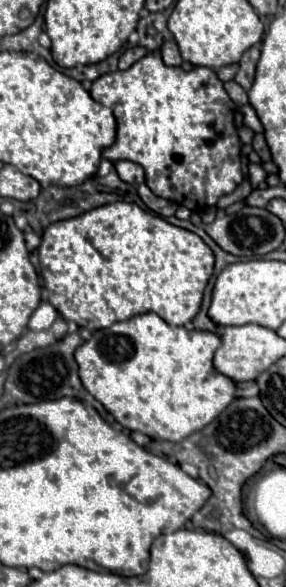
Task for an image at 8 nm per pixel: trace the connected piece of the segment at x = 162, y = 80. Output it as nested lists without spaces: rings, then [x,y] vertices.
[[[160,51],[148,53],[136,61],[126,71],[112,71],[100,75],[90,89],[94,101],[110,107],[116,117],[116,141],[102,151],[102,157],[116,163],[128,159],[144,167],[146,185],[162,199],[184,205],[190,211],[212,207],[220,197],[232,193],[242,183],[242,163],[240,163],[240,141],[234,125],[236,105],[228,97],[222,81],[216,77],[214,69],[196,67],[184,71],[182,67],[164,65]]]

